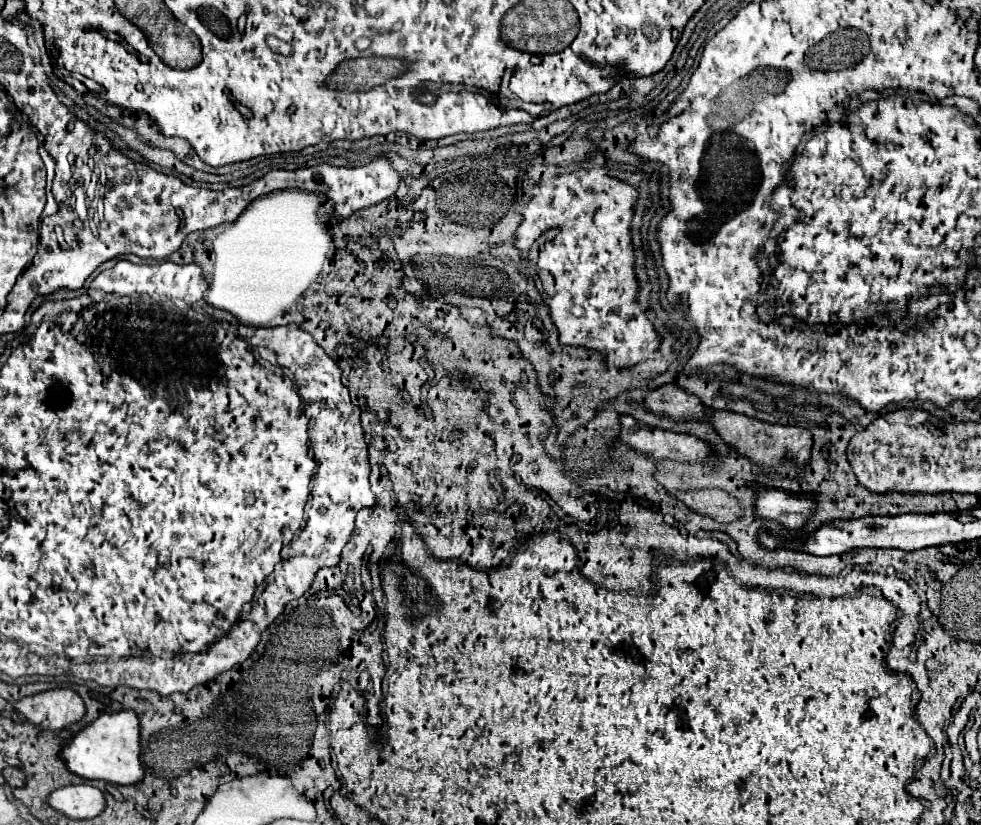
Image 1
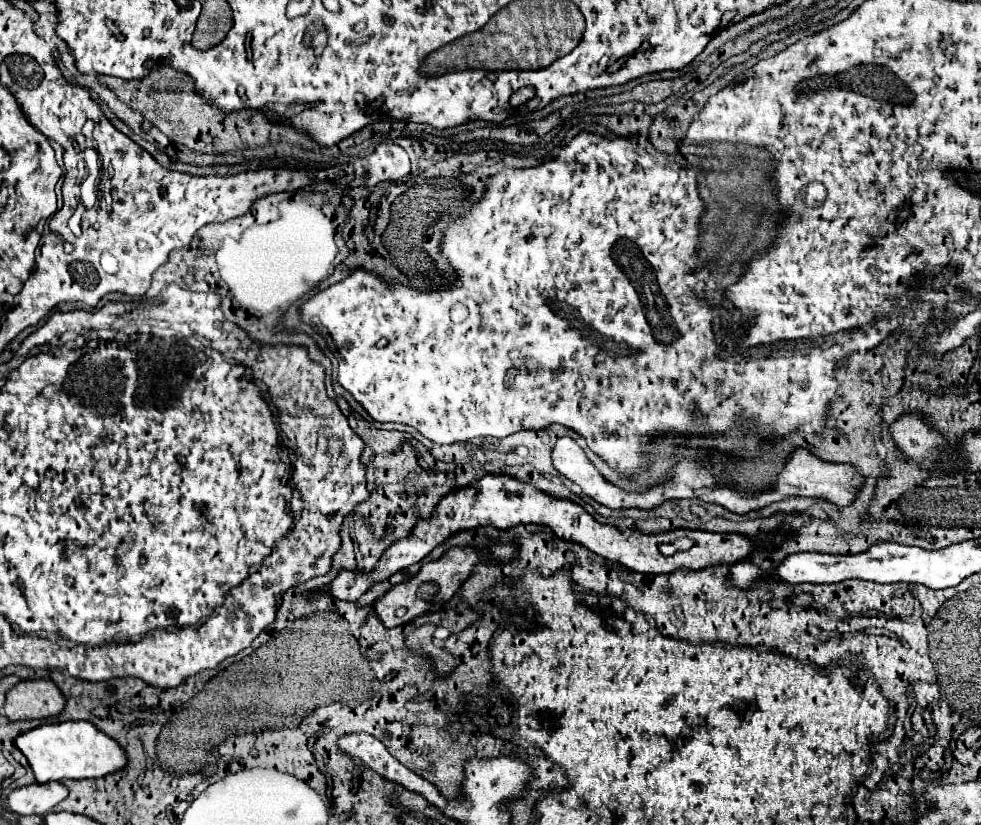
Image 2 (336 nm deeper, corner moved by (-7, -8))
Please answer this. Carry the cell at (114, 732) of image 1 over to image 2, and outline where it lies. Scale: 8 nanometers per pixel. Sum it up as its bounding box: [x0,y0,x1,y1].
[15,721,127,783]

